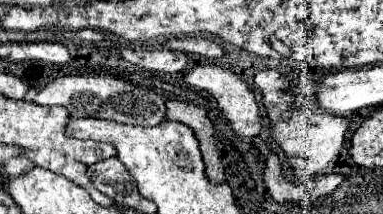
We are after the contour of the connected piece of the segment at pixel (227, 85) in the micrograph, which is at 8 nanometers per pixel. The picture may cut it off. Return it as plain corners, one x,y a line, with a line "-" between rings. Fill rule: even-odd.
197,65
193,67
185,77
185,83
191,85
193,89
199,89
199,91
207,91
219,105
221,113
227,117
227,121
231,123
233,131
239,135
239,137
255,137
259,135
261,131
261,121
259,121
259,105
255,101
255,95
253,91
249,89
249,85
235,73
223,69
223,67
217,67
217,65

